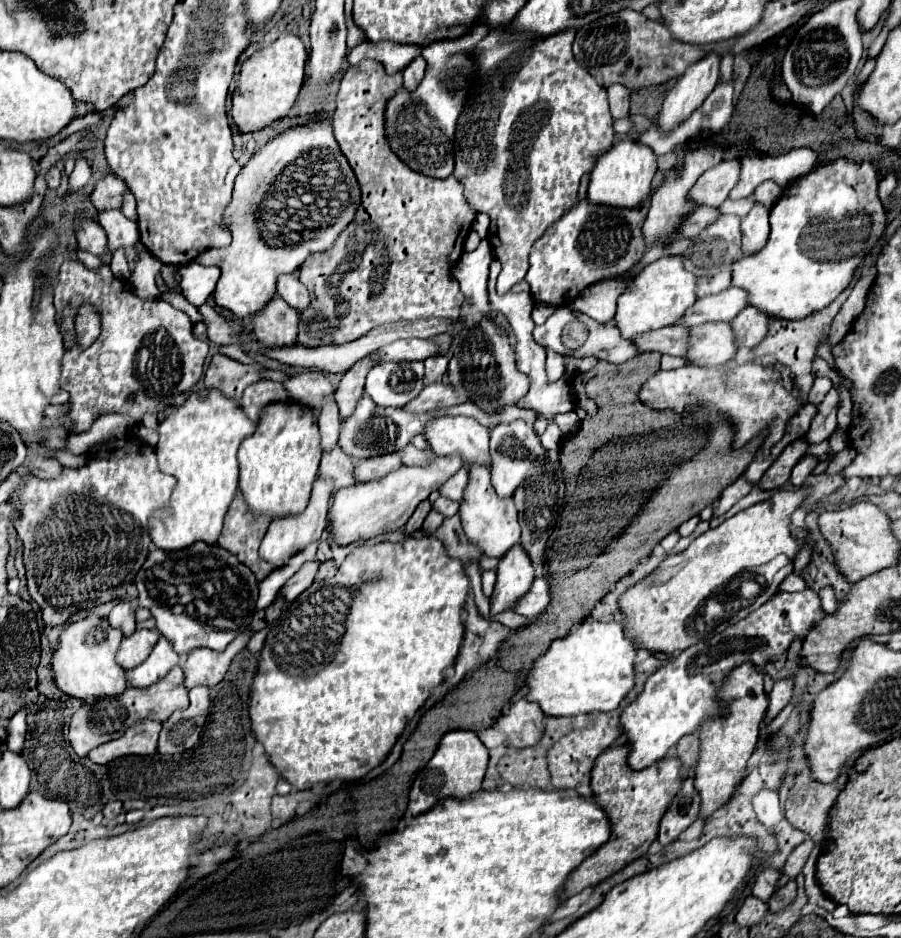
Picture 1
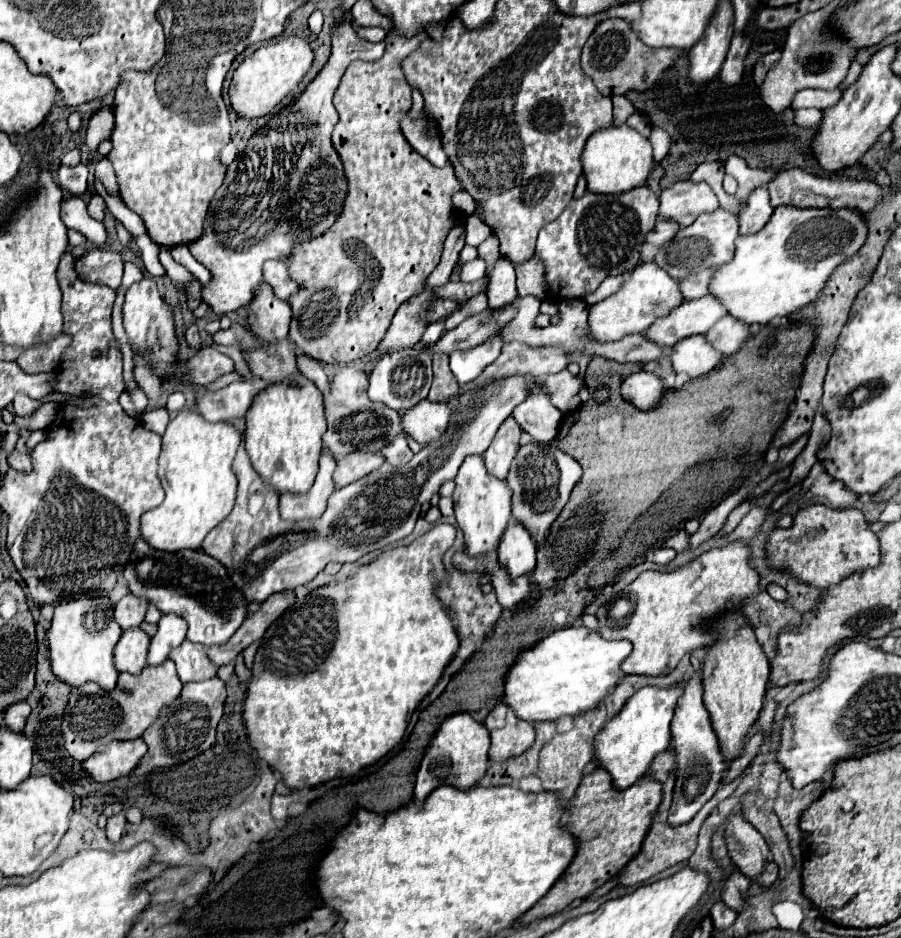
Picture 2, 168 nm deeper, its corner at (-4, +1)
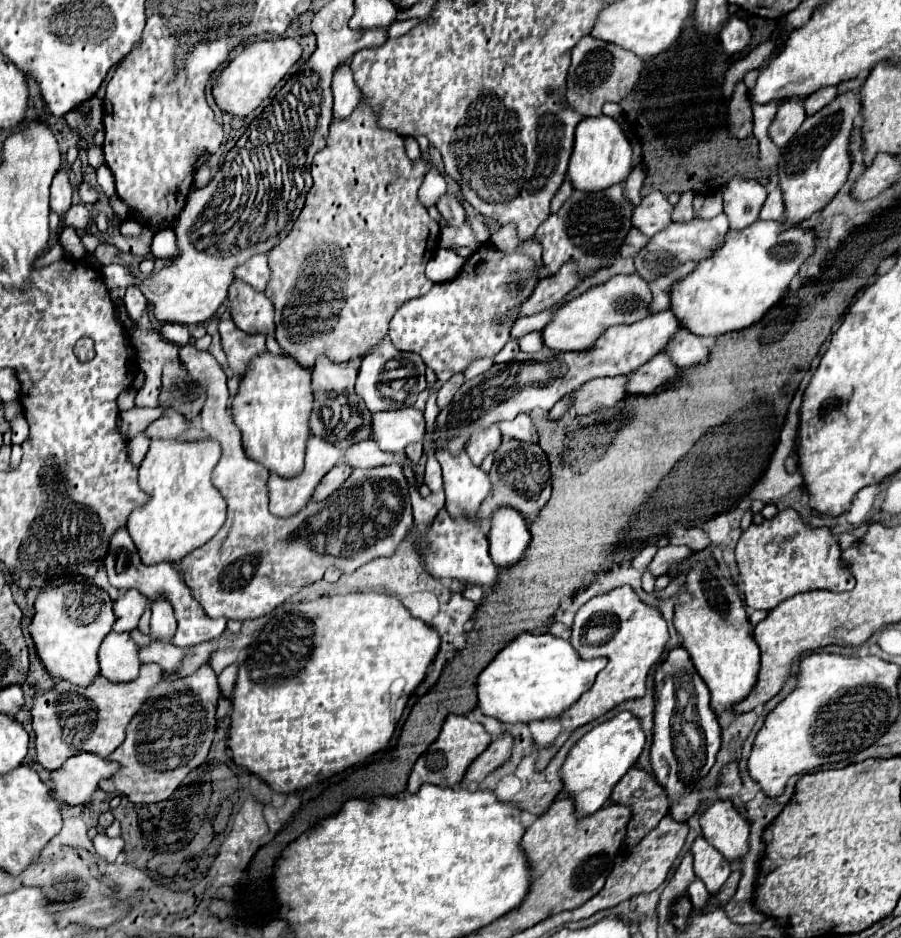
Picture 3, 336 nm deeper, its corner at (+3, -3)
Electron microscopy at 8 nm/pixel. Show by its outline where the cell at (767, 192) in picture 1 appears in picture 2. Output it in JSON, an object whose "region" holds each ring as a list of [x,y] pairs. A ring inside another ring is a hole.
{"region":[[[784,169],[776,175],[772,183],[768,183],[768,191],[772,197],[772,207],[780,205],[794,205],[798,209],[808,209],[808,207],[828,207],[828,209],[858,209],[860,213],[868,213],[880,203],[882,189],[868,179],[856,181],[856,179],[844,179],[844,177],[816,177],[810,175],[802,169]]]}

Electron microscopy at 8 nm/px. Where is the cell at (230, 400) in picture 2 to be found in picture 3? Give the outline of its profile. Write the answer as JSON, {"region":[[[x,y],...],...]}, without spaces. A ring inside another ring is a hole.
{"region":[[[169,409],[165,415],[161,415],[157,421],[153,421],[149,427],[147,427],[147,435],[151,439],[157,439],[157,437],[179,437],[183,435],[189,427],[193,425],[193,421],[189,421],[183,413],[179,413],[177,409]]]}

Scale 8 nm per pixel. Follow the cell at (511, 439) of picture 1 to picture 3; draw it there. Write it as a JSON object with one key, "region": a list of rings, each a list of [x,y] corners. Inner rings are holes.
{"region":[[[493,425],[489,429],[473,433],[473,437],[467,443],[467,455],[475,465],[481,465],[489,453],[499,449],[499,445],[501,445],[501,431],[497,425]]]}

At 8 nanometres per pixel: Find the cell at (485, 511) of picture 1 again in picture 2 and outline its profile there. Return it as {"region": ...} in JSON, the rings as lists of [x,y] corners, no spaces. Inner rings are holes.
{"region":[[[480,455],[466,457],[464,463],[460,465],[460,471],[454,479],[456,489],[454,489],[454,511],[456,511],[456,521],[460,529],[464,531],[466,547],[470,555],[478,555],[484,551],[496,551],[500,537],[512,517],[512,493],[506,485],[506,481],[490,475],[486,471],[484,459]]]}

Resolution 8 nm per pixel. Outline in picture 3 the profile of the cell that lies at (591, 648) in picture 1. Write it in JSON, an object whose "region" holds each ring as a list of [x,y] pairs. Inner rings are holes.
{"region":[[[523,633],[499,651],[499,655],[481,671],[477,679],[479,709],[503,723],[529,723],[557,717],[589,691],[605,665],[607,657],[583,659],[567,639],[551,633]]]}

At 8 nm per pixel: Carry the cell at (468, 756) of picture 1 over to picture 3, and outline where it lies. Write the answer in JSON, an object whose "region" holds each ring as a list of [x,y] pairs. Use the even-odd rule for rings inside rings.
{"region":[[[449,715],[443,723],[439,737],[429,745],[429,749],[413,765],[407,791],[417,793],[419,787],[425,783],[433,783],[433,785],[441,785],[441,787],[457,787],[463,781],[463,777],[469,769],[469,763],[475,761],[489,747],[489,743],[491,743],[491,737],[483,729],[481,723],[473,723],[463,715]]]}

